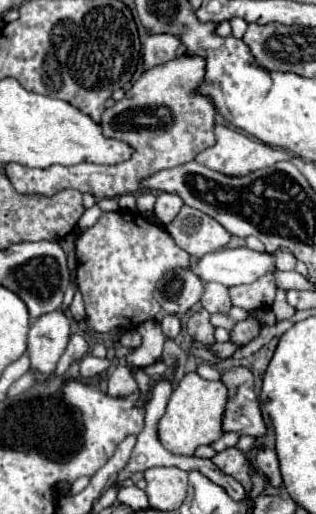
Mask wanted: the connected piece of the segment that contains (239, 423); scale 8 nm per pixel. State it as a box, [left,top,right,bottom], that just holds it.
[220,367,266,437]

